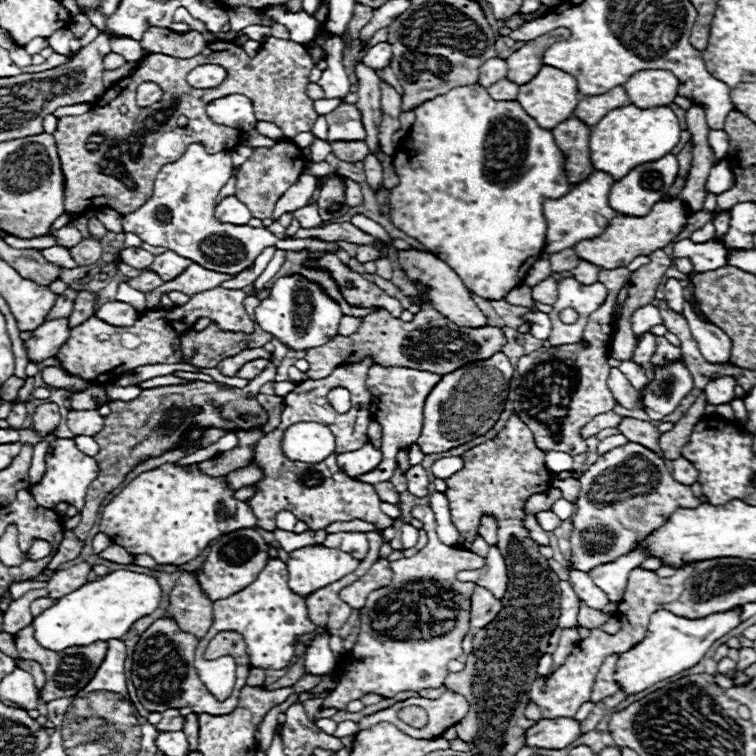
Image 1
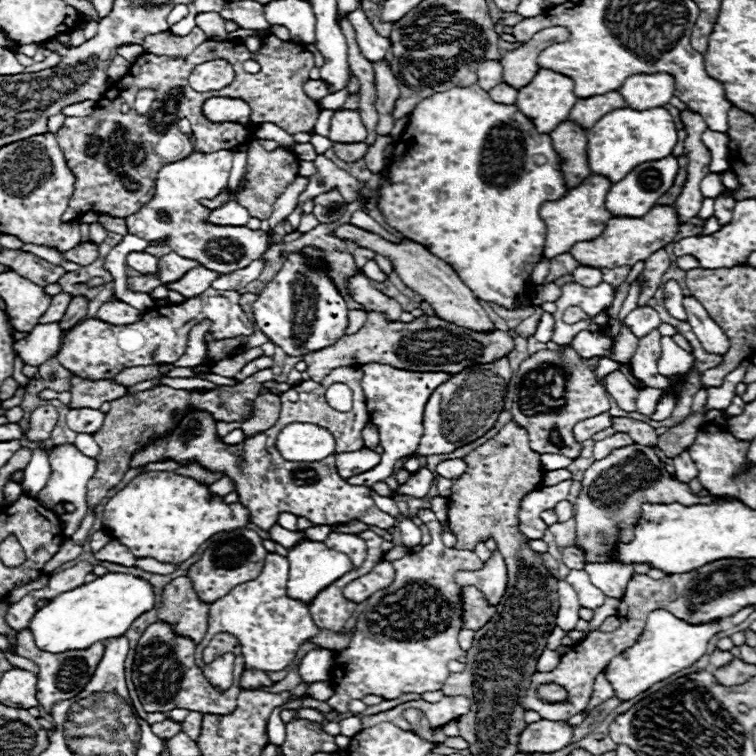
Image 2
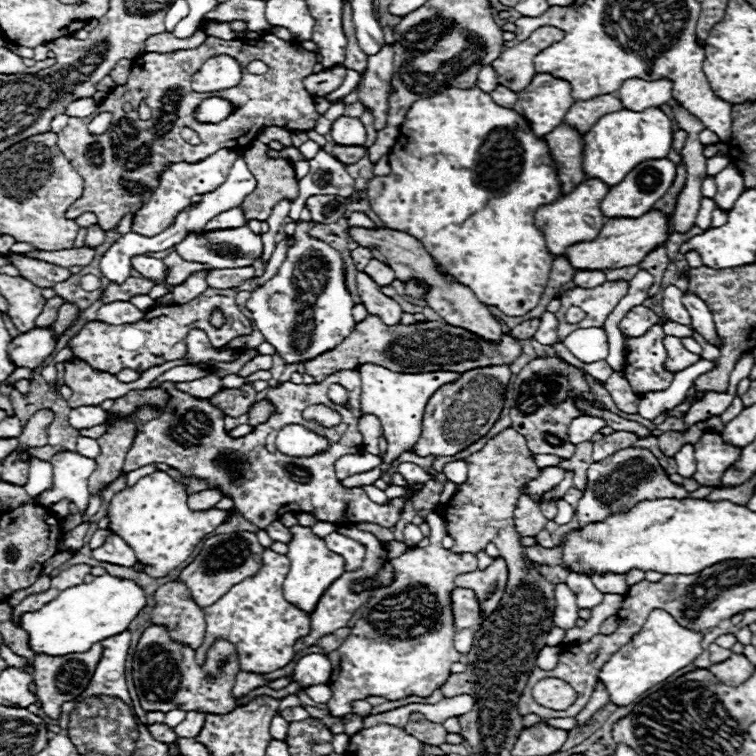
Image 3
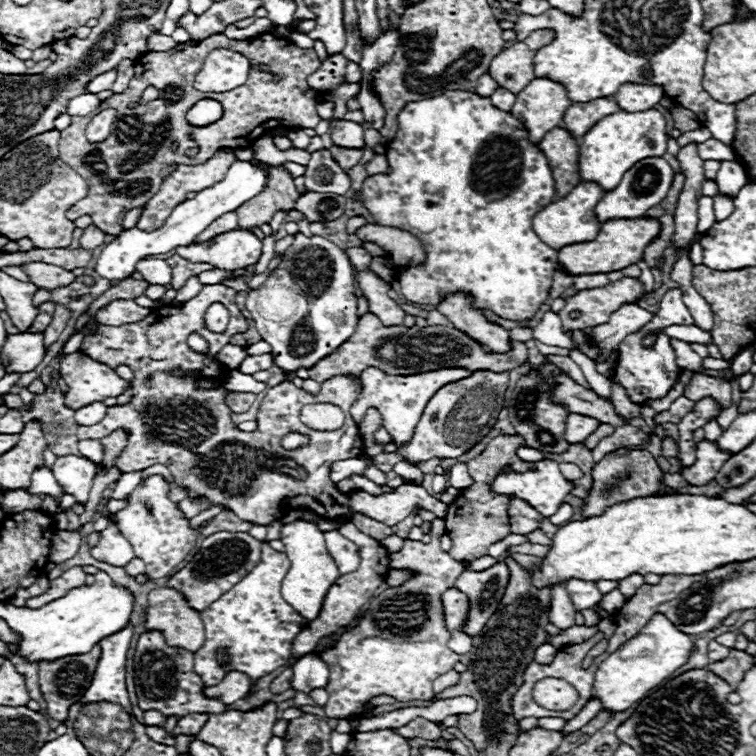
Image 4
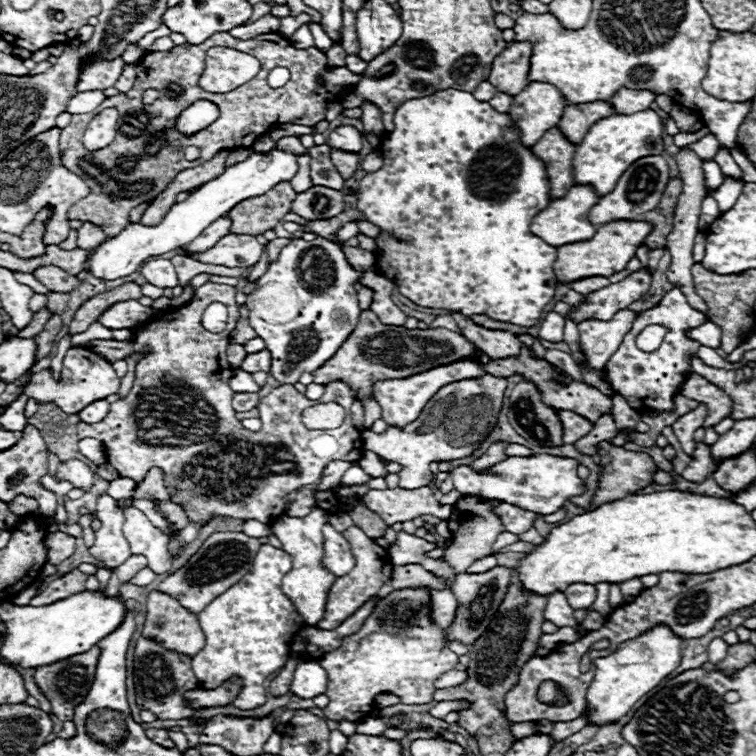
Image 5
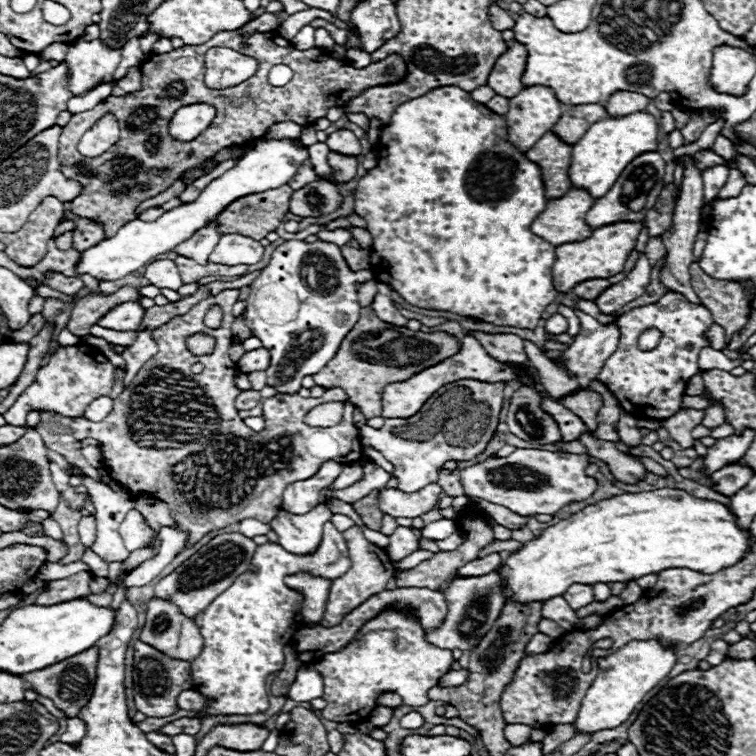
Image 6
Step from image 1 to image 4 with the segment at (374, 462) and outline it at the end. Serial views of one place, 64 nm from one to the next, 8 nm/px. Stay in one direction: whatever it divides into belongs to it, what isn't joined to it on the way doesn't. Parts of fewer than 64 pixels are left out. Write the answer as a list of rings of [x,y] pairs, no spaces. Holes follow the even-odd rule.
[[[348,458],[348,460],[338,460],[332,464],[332,482],[340,482],[344,478],[348,478],[354,472],[362,472],[366,468],[366,460],[364,458]]]

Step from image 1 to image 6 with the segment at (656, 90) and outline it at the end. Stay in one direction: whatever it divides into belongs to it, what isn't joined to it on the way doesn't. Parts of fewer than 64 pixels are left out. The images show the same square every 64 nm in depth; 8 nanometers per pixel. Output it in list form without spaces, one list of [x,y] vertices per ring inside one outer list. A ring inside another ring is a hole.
[[[620,90],[608,98],[604,108],[608,110],[610,118],[620,118],[620,116],[628,116],[634,112],[642,112],[648,106],[648,102],[650,102],[650,98],[644,94]]]

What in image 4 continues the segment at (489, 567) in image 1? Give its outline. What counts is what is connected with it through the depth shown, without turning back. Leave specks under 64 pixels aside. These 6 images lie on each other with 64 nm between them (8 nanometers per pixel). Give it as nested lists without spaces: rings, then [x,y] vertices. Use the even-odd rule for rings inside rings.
[[[504,562],[494,564],[492,568],[482,572],[466,570],[464,574],[460,574],[455,588],[462,594],[468,594],[468,600],[472,602],[472,610],[468,610],[468,620],[462,626],[462,632],[466,632],[468,636],[478,636],[482,632],[506,592],[508,578],[510,572]]]

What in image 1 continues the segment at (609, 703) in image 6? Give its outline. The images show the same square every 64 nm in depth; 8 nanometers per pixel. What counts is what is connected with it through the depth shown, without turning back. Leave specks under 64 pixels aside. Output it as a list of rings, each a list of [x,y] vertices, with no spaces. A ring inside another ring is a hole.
[[[734,608],[730,612],[712,614],[708,618],[688,620],[688,618],[676,616],[668,610],[654,612],[650,616],[646,636],[634,648],[630,648],[628,652],[618,656],[614,680],[618,682],[620,690],[624,690],[630,696],[630,694],[638,694],[638,692],[654,686],[660,680],[666,680],[682,670],[696,666],[702,660],[702,656],[708,652],[708,648],[714,644],[714,640],[718,640],[728,630],[732,630],[740,624],[738,614],[740,614],[740,608]]]

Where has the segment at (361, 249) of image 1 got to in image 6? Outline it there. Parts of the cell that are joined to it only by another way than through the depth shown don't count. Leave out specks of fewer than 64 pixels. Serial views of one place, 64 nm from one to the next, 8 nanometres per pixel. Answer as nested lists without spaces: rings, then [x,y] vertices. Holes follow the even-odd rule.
[[[340,246],[340,250],[342,250],[344,260],[348,262],[348,268],[352,272],[370,268],[370,252],[368,250],[356,250],[356,248],[350,248],[350,246]]]

